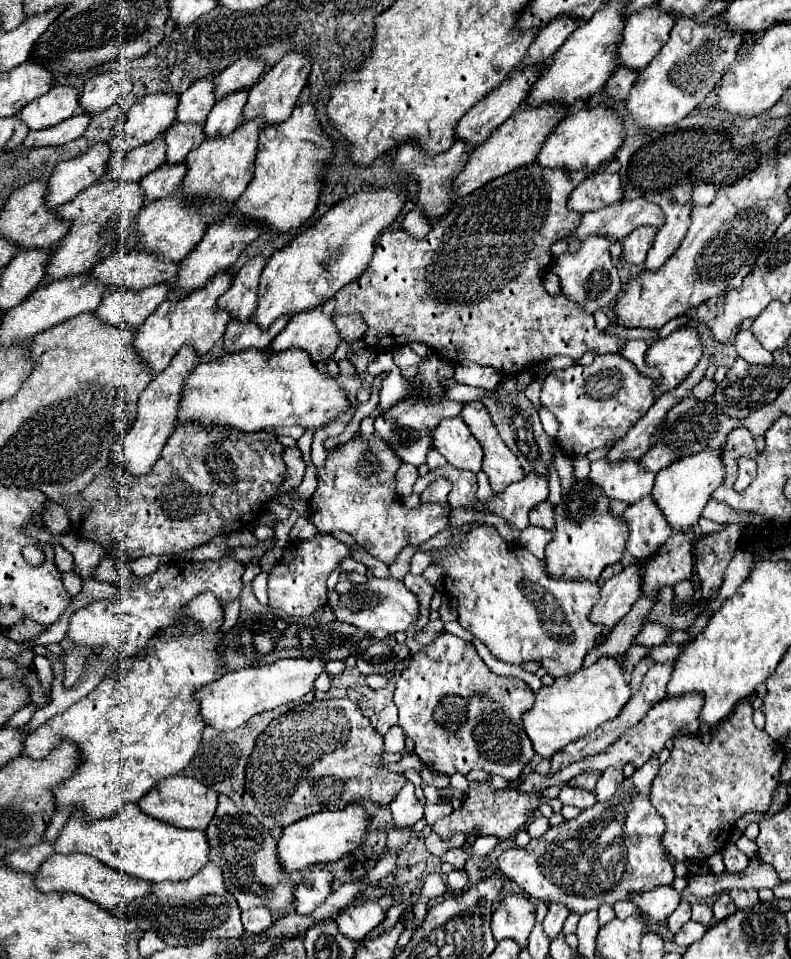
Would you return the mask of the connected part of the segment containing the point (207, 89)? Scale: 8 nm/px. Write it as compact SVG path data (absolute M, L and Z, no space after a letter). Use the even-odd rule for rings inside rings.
M209 74L201 80L195 80L181 96L177 106L177 122L193 122L203 124L211 106L217 102L215 98L215 74Z

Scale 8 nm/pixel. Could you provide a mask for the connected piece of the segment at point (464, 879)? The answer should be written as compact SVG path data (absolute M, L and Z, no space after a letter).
M455 870L447 876L447 886L449 890L453 892L459 892L459 890L465 890L469 886L469 876L465 870Z

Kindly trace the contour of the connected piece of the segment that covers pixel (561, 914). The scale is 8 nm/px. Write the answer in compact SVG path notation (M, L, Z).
M555 902L555 904L549 906L549 912L547 912L545 920L543 920L543 928L545 928L549 938L555 938L563 930L563 924L565 924L567 916L569 916L569 910L563 908L563 904Z

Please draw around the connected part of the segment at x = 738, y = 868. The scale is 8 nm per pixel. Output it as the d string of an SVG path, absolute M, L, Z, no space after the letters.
M729 842L721 850L721 854L723 854L723 862L725 862L727 872L743 872L747 868L747 864L749 864L749 858L733 842Z

